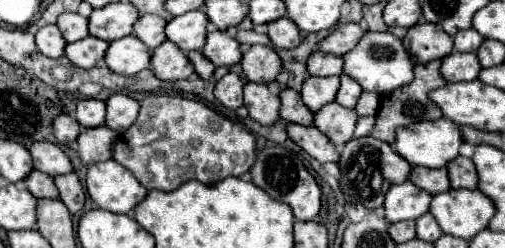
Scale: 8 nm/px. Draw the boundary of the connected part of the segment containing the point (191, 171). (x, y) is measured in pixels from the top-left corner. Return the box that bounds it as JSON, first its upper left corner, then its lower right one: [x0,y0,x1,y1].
[113,94,257,190]

